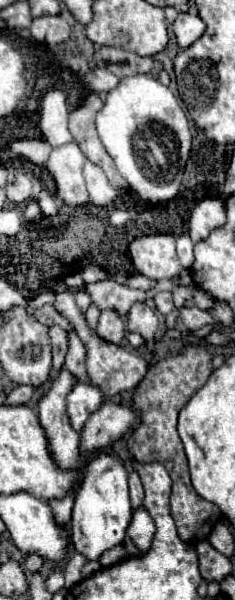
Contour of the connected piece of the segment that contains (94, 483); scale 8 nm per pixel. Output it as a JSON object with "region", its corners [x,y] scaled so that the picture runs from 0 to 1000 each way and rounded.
{"region":[[[417,753],[366,770],[357,797],[340,817],[323,820],[323,837],[298,867],[298,893],[315,913],[349,920],[374,933],[417,933],[434,920],[519,907],[536,880],[562,867],[562,843],[545,827],[545,790],[498,760]]]}

